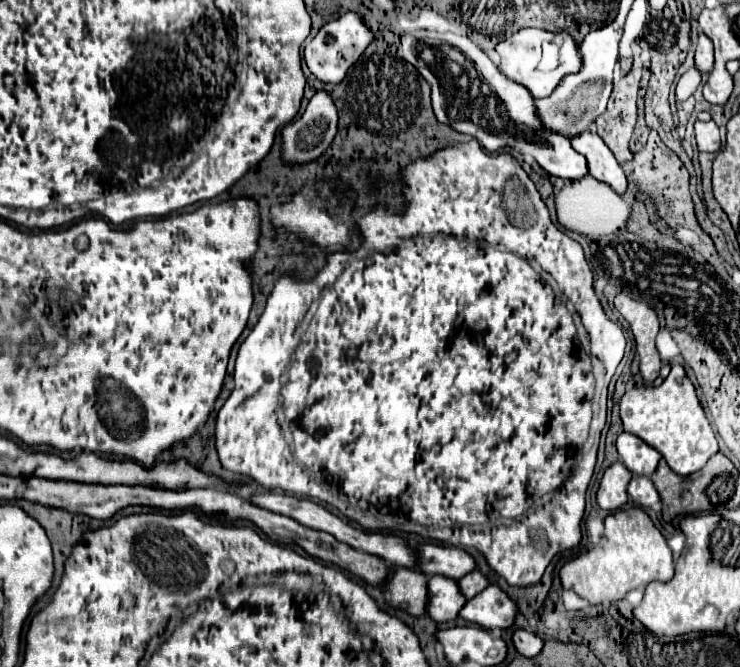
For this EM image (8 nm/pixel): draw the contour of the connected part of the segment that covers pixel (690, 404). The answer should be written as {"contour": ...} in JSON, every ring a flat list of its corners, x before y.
{"contour":[[673,365,669,377,659,387,627,389,621,399,621,419,625,431,655,447,677,475,691,475,699,471,717,451,715,433,697,399,695,387,681,365]]}

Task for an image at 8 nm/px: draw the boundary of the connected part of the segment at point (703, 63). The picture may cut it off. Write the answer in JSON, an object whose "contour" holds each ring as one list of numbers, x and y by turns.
{"contour":[[699,33,699,43,697,43,697,49,695,49,695,67,703,75,709,73,711,67,713,67,713,43,703,33]]}

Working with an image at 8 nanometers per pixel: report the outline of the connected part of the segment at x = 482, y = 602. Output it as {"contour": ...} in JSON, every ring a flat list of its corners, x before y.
{"contour":[[489,585,489,589,469,599,459,615,483,629,503,631,515,623,517,613,517,603,513,603,509,595,501,591,497,585]]}

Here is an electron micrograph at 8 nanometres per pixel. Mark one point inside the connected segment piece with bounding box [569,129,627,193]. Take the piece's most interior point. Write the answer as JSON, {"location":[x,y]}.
{"location":[602,164]}

